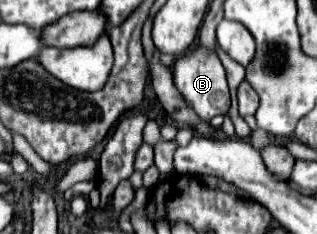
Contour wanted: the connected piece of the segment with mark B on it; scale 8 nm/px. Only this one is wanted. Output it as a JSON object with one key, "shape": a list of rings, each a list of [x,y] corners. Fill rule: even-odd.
{"shape":[[[195,48],[177,58],[173,66],[173,82],[185,104],[205,122],[209,122],[217,114],[225,114],[231,106],[231,92],[225,80],[225,68],[217,56],[207,56],[203,48]]]}

